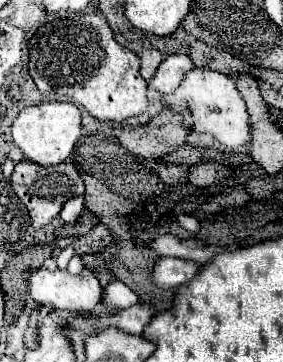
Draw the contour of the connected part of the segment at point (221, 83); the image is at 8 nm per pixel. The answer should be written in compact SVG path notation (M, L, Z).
M193 68L187 72L179 88L167 96L161 96L161 102L173 114L181 114L183 126L197 134L211 134L227 150L239 150L249 140L249 116L245 102L241 100L233 80L221 72L209 68Z

